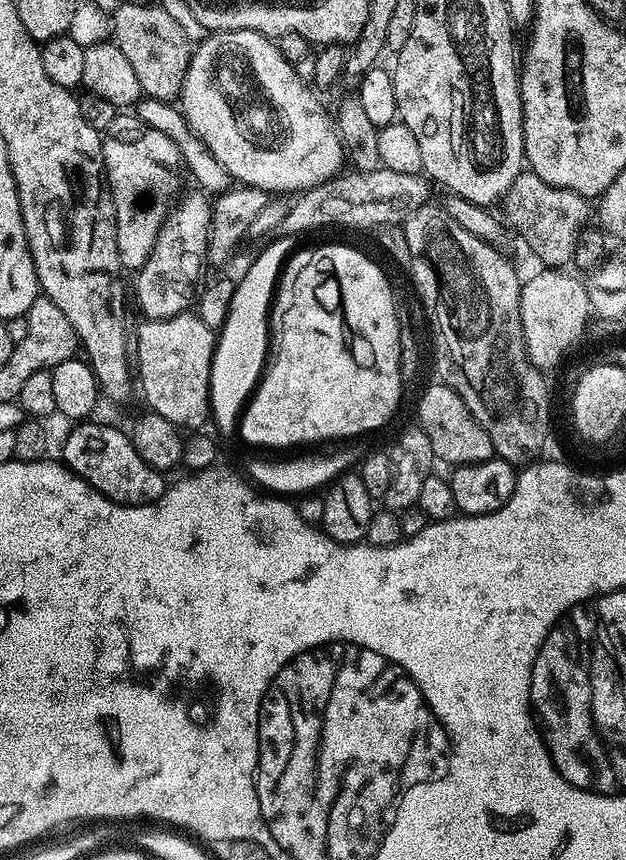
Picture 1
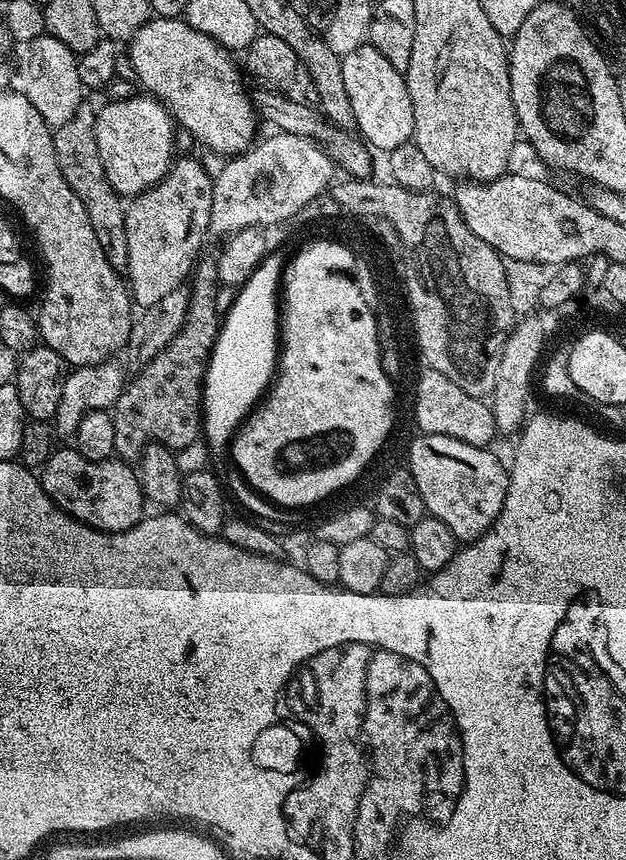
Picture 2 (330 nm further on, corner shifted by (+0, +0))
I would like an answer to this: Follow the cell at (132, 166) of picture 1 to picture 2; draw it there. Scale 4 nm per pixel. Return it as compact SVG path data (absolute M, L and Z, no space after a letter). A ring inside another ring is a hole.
M177 159L153 188L131 197L126 218L128 263L126 283L141 309L162 302L170 290L178 290L191 277L201 259L200 247L209 239L213 177L203 163Z

